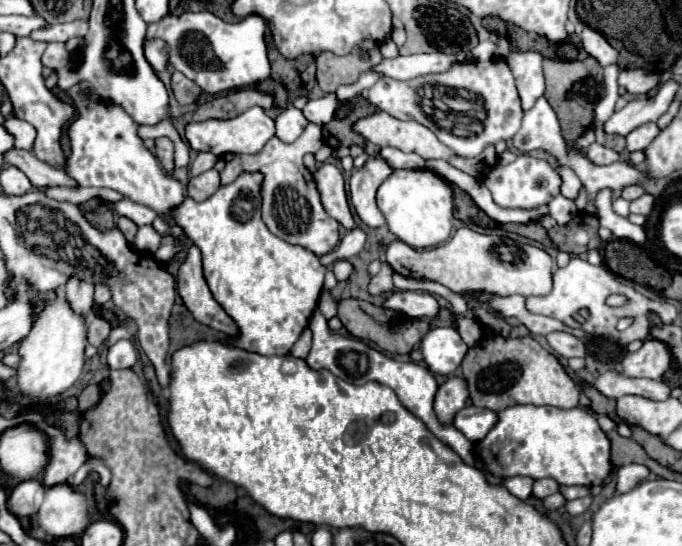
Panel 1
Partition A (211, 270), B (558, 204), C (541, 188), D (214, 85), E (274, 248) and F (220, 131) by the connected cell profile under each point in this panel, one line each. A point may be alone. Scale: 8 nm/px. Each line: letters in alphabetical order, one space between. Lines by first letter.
A E
B
C
D
F

